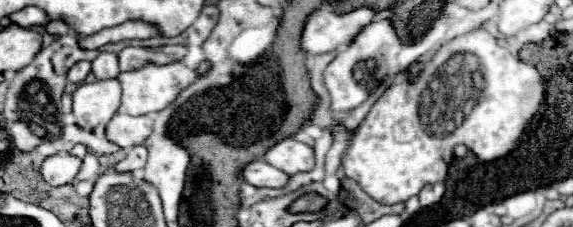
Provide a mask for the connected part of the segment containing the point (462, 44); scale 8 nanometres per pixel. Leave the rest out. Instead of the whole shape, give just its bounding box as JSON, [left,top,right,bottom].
[343,28,543,204]

